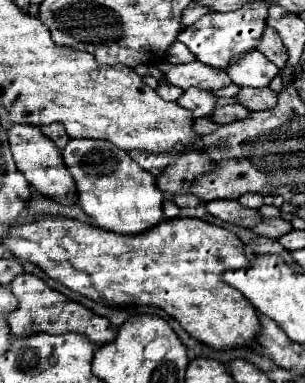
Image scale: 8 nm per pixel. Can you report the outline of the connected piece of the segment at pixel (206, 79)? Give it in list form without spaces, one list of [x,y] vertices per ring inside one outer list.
[[[159,62],[159,68],[165,74],[167,82],[183,90],[191,86],[203,90],[217,90],[221,86],[231,84],[231,78],[227,74],[217,74],[217,70],[209,70],[209,66],[201,66],[201,62],[189,62],[189,64]]]

